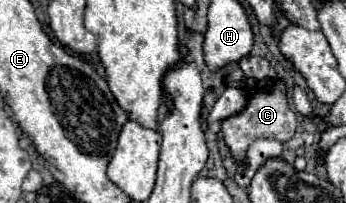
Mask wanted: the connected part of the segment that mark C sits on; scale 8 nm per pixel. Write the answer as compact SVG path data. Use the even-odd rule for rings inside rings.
M276 81L270 89L264 89L264 91L258 89L256 93L252 93L248 97L248 105L240 113L224 119L224 123L222 123L224 141L230 147L238 165L242 165L246 149L252 141L256 141L260 137L276 139L276 141L288 141L294 135L294 131L296 131L296 115L294 115L294 111L288 109L286 87L282 81Z

